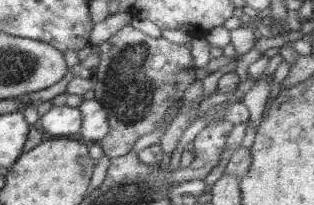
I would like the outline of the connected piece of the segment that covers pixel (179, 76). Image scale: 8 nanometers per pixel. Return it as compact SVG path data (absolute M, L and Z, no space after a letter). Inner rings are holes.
M130 24L125 25L122 29L119 29L110 39L99 43L98 45L98 57L100 57L100 65L96 67L93 71L92 81L93 81L93 89L94 89L94 97L102 104L102 107L107 111L110 129L109 132L104 136L104 139L101 139L98 144L102 146L102 149L105 154L109 157L110 160L122 157L126 155L128 152L132 151L132 147L136 141L143 135L148 133L152 133L164 122L164 118L167 115L166 110L170 109L175 102L183 99L184 90L190 87L191 84L197 81L196 78L196 67L195 63L190 51L190 44L178 44L174 42L170 42L165 38L154 38L144 34L142 31L135 29Z

